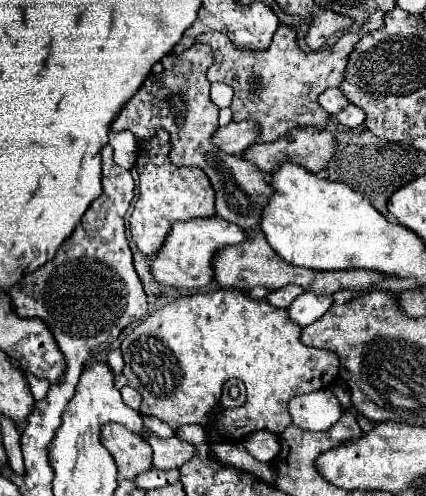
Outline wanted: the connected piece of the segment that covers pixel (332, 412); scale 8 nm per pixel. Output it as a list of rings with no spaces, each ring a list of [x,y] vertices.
[[[330,389],[292,397],[288,411],[292,417],[292,425],[306,431],[326,431],[344,413],[340,401]]]

